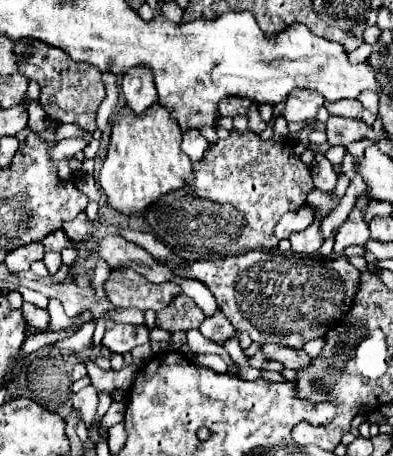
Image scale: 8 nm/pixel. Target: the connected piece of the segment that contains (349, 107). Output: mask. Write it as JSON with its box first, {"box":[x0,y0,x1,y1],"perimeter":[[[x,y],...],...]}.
{"box":[325,100,377,126],"perimeter":[[[339,100],[339,102],[325,102],[325,108],[331,116],[343,116],[343,118],[359,118],[367,126],[373,126],[377,116],[363,108],[359,100]]]}

